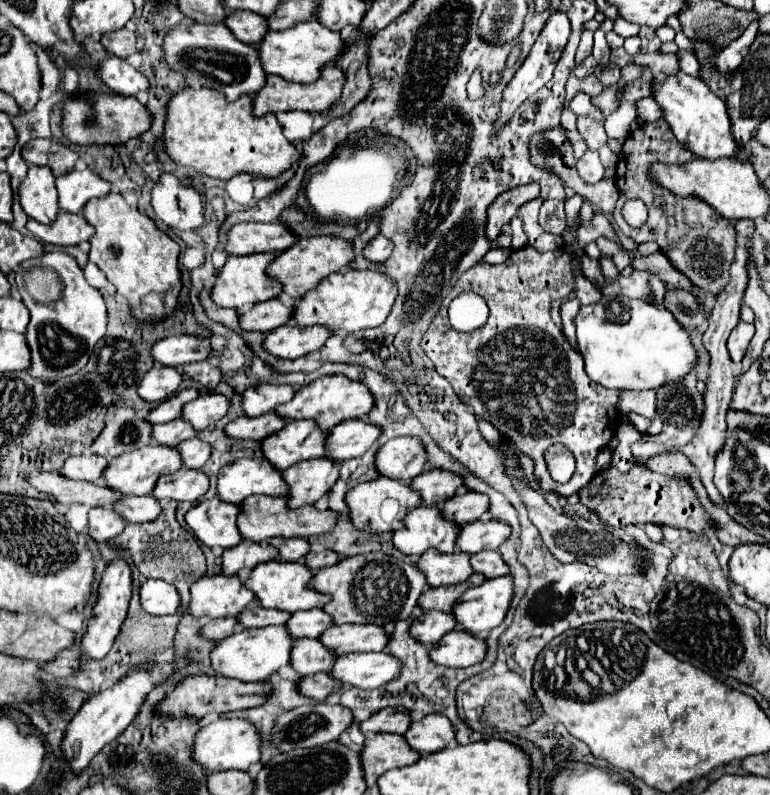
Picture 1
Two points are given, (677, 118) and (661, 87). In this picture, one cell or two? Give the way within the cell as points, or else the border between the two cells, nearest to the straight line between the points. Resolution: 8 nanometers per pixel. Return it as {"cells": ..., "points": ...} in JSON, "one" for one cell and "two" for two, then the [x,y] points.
{"cells":"one","points":[[671,103]]}

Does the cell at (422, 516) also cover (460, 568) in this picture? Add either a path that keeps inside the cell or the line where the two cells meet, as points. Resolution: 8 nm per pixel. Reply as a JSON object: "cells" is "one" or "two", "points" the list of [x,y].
{"cells":"two","points":[[416,559],[430,548],[435,548],[442,554],[455,552],[455,549]]}

